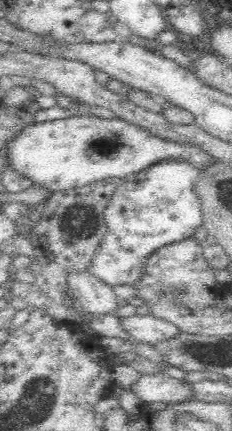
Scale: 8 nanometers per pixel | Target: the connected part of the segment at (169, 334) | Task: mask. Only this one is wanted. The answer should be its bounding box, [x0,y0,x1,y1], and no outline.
[122,314,184,346]

